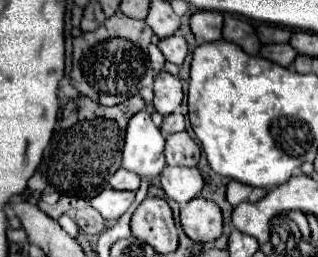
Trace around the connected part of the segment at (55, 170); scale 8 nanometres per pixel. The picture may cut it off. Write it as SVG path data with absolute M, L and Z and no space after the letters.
M140 95L116 107L102 107L86 97L72 99L64 105L52 145L48 147L50 153L50 163L46 171L48 185L38 203L38 207L46 215L58 219L62 213L68 213L70 209L78 209L80 205L88 203L94 195L98 195L102 187L108 185L108 179L120 167L122 159L120 151L124 147L126 125L130 117L142 109L144 99Z

